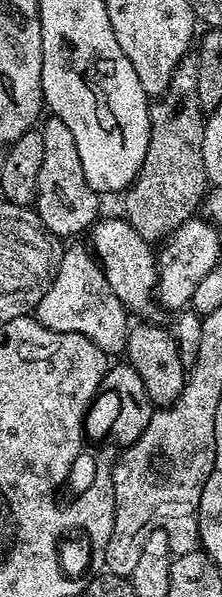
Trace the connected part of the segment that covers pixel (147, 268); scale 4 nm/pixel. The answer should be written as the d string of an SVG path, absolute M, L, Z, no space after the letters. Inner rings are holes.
M121 215L99 219L89 229L89 247L97 261L102 266L102 273L108 278L108 286L126 306L127 313L138 315L154 322L159 319L159 305L156 303L156 289L158 287L158 261L151 241L140 238L136 230Z

